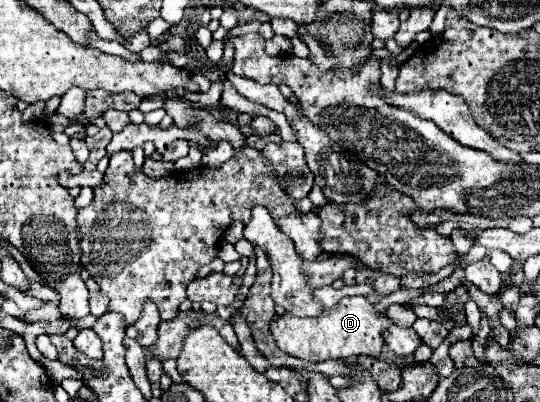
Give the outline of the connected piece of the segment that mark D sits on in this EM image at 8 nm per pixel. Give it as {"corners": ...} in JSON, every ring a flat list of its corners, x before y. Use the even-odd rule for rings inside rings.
{"corners":[[349,296,349,298,341,298,337,306,325,310,317,318,295,318,283,314,283,316,275,316,269,326,275,344,281,352,307,362,325,362,325,360,351,360,361,354,379,358,383,348,381,332,391,324,393,322,385,314,377,312,365,300,365,296]]}

